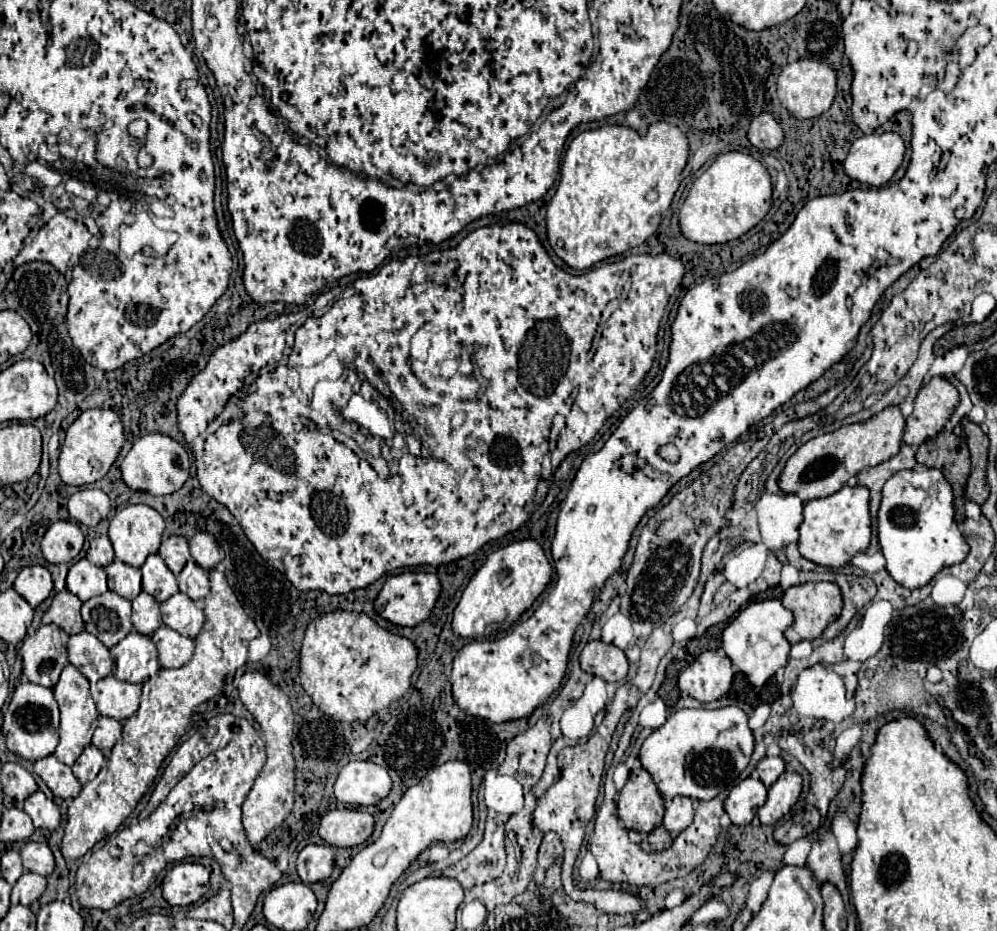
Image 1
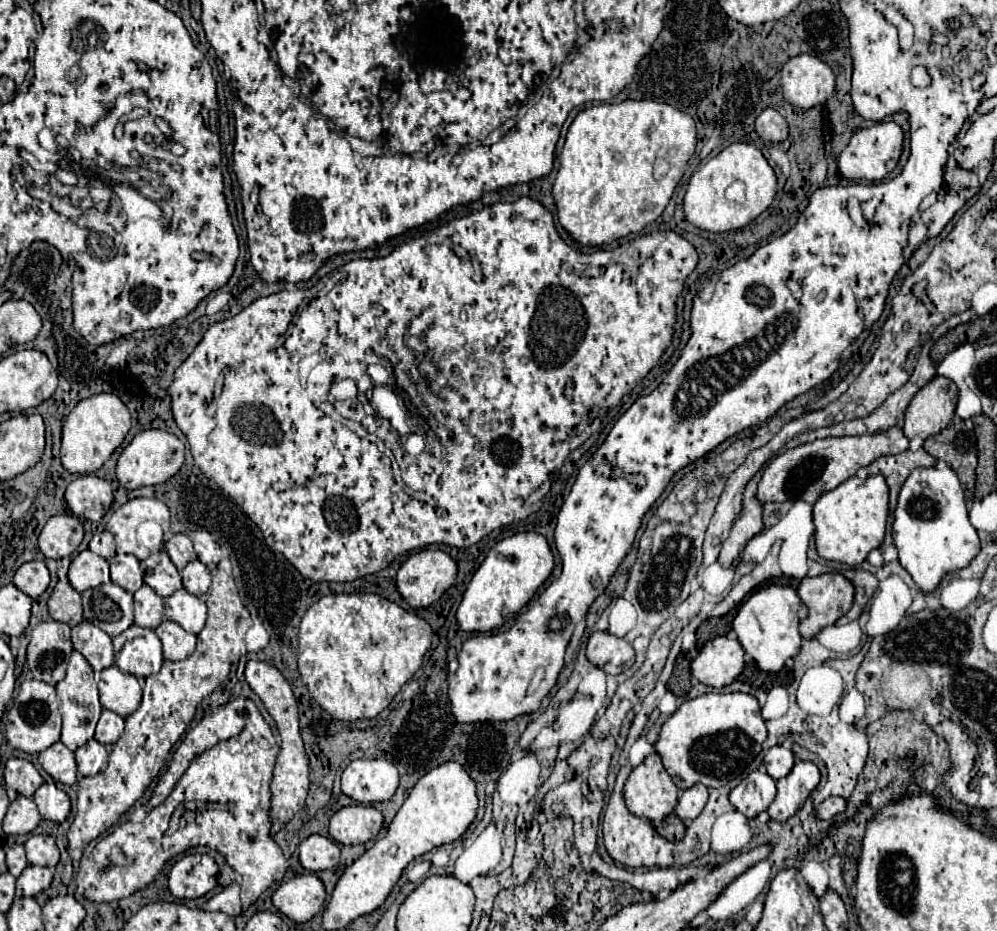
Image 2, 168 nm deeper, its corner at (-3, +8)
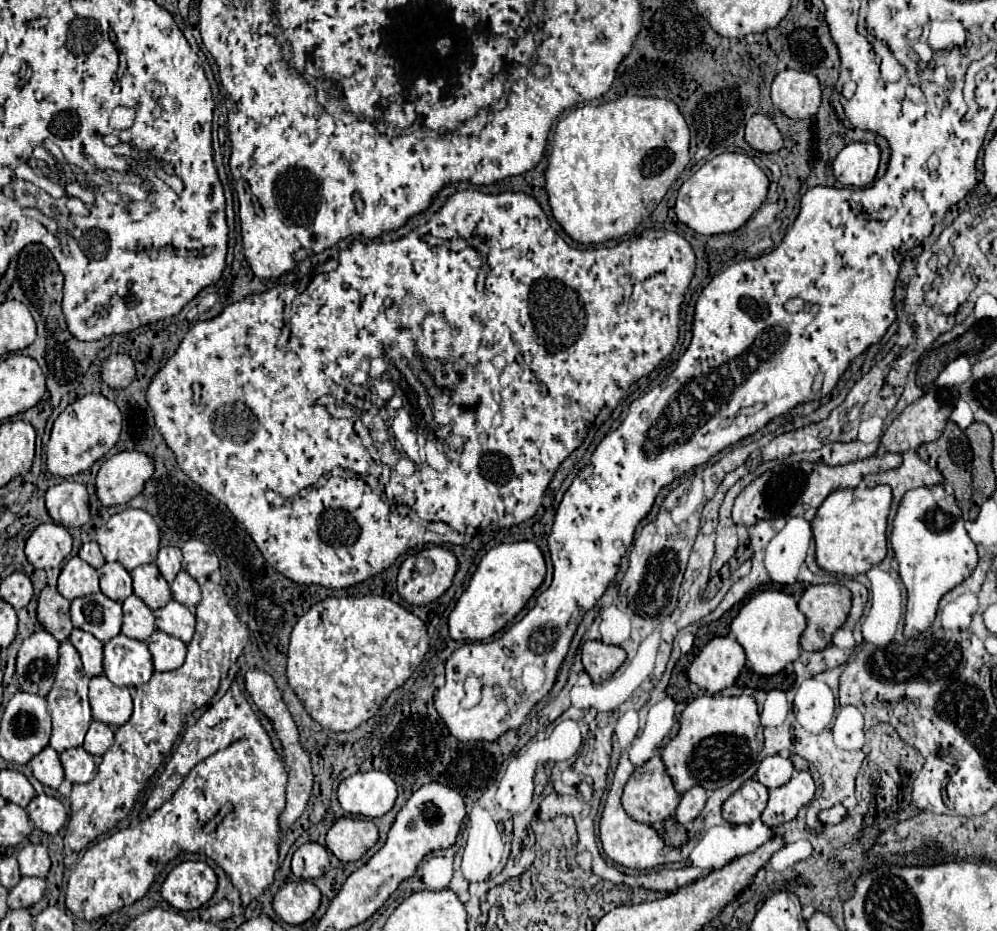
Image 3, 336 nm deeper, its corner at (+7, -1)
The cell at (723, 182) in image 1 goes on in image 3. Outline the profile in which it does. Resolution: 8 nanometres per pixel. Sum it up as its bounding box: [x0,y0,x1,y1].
[674,153,768,235]

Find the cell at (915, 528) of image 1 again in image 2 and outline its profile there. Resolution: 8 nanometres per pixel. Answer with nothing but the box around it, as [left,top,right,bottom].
[892,462,980,592]

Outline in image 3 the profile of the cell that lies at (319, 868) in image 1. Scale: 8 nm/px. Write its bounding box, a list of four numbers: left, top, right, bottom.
[292,843,330,879]

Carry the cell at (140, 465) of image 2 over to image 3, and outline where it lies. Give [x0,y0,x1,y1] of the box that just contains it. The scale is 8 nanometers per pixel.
[96,451,152,507]

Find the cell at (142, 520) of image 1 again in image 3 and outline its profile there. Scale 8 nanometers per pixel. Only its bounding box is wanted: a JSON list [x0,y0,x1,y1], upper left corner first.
[96,509,160,571]

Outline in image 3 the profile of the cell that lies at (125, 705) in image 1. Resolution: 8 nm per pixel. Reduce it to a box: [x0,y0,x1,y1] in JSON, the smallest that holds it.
[89,675,132,727]

